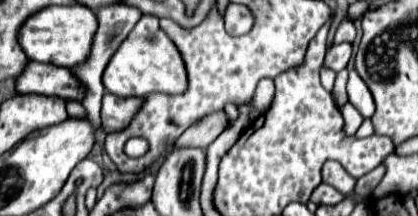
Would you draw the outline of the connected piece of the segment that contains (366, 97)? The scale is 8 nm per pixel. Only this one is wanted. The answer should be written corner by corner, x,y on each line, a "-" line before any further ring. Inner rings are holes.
351,70
351,72
349,72
347,94
349,94
349,102
361,112
363,118
371,118
371,116
373,116
373,112
375,112
373,96
371,96
367,84
359,78
357,70

